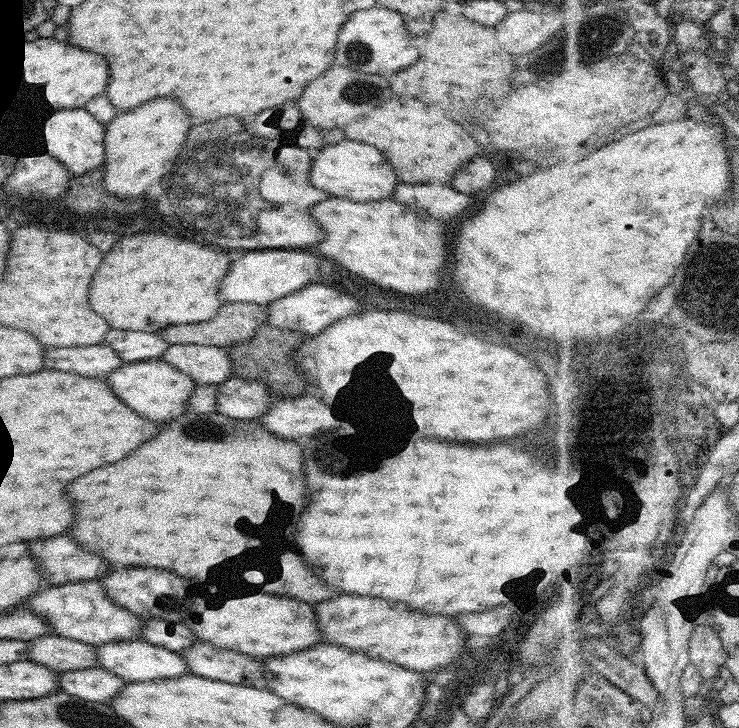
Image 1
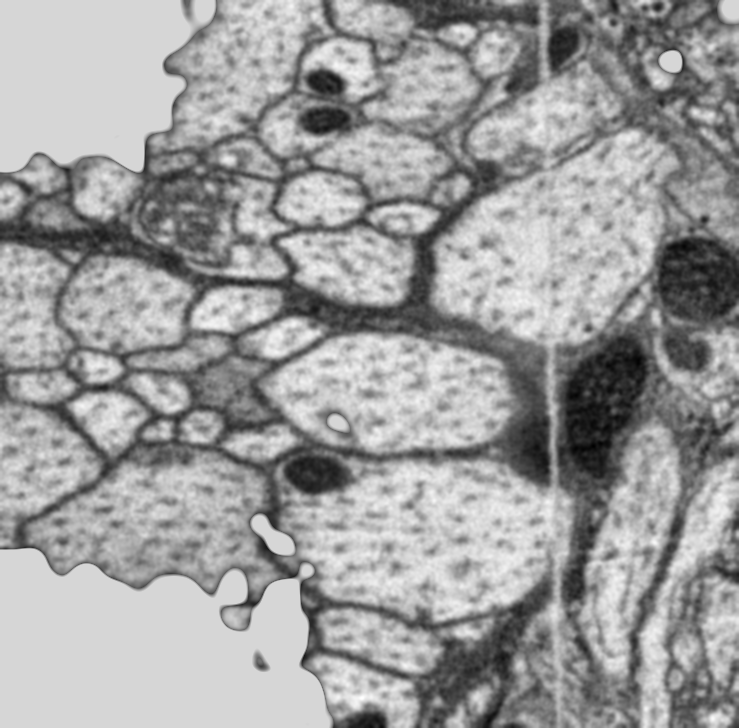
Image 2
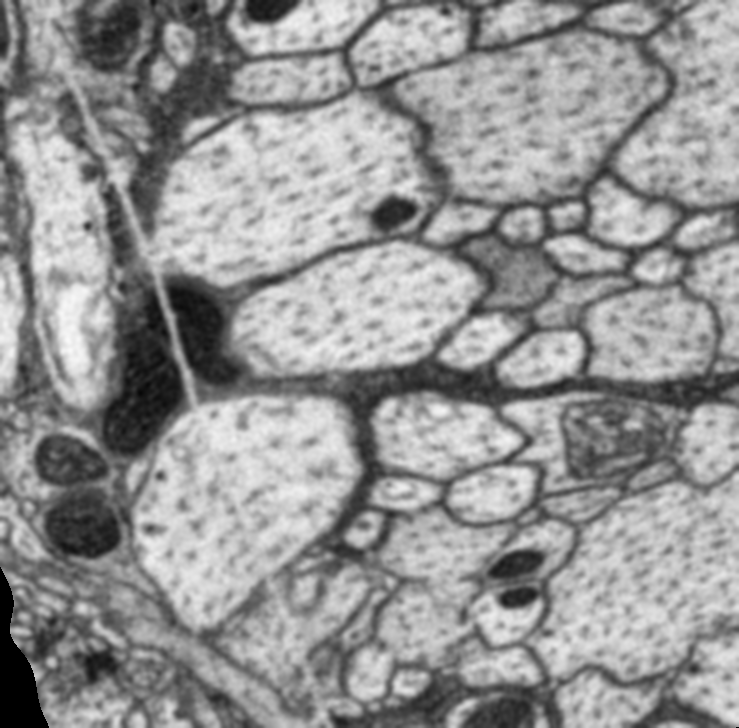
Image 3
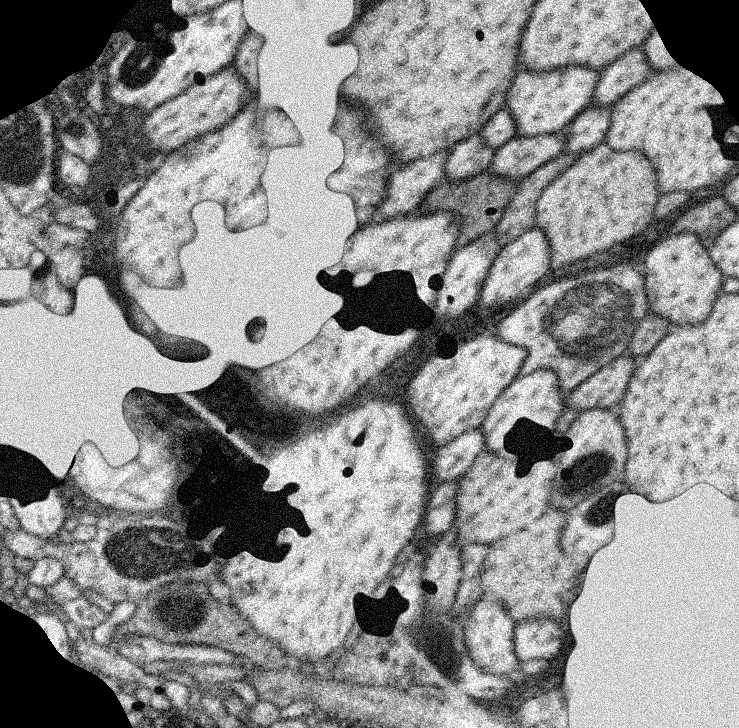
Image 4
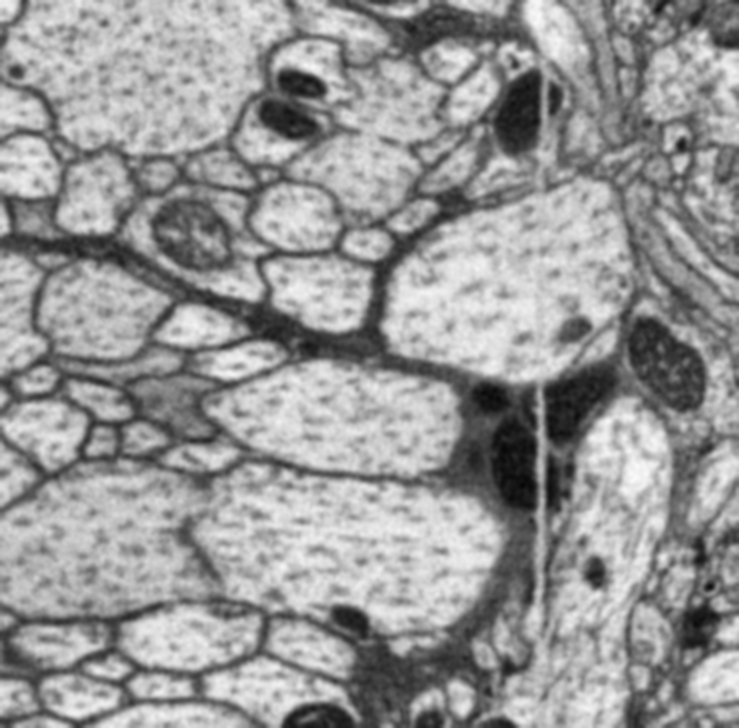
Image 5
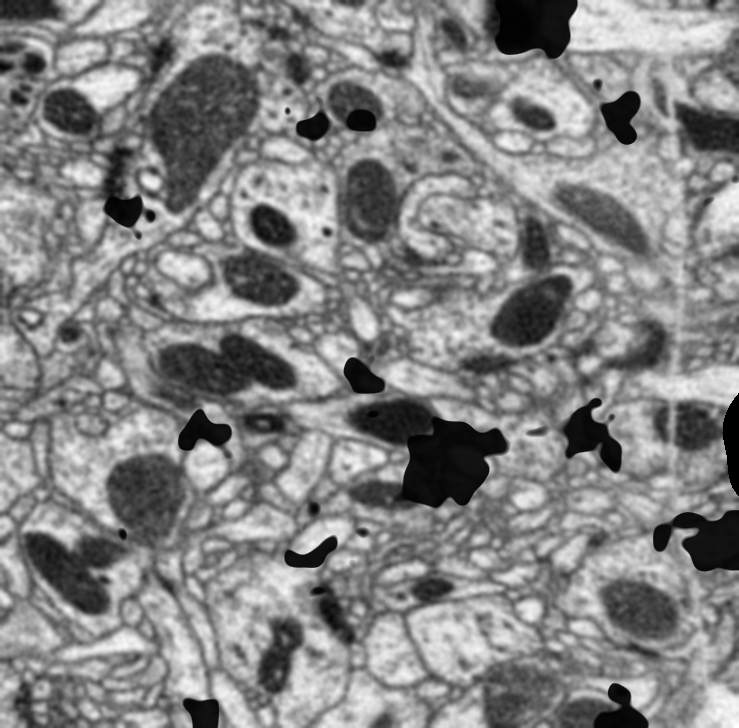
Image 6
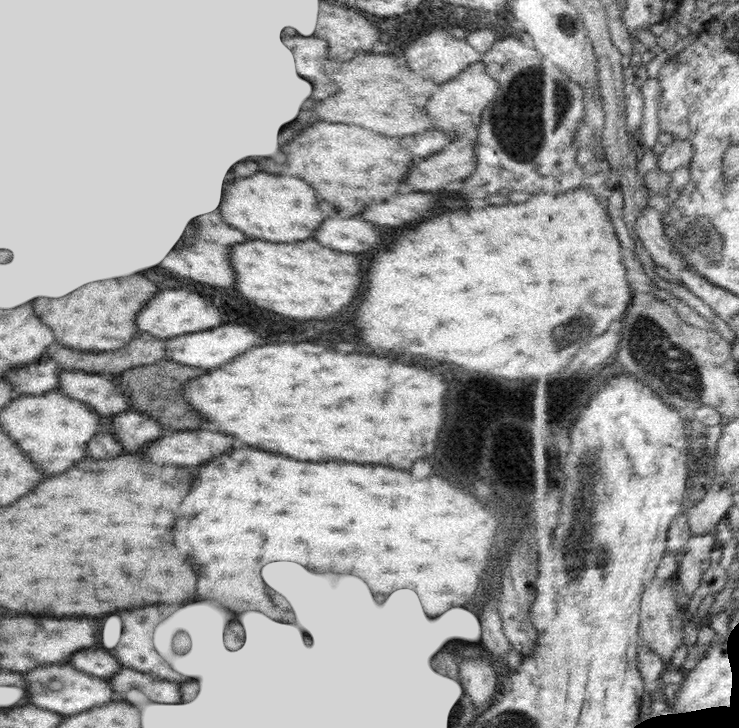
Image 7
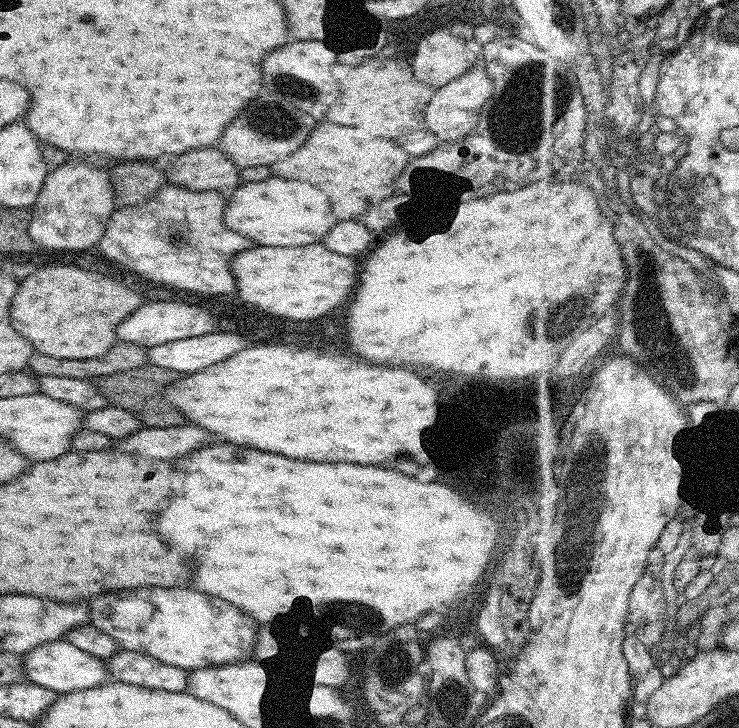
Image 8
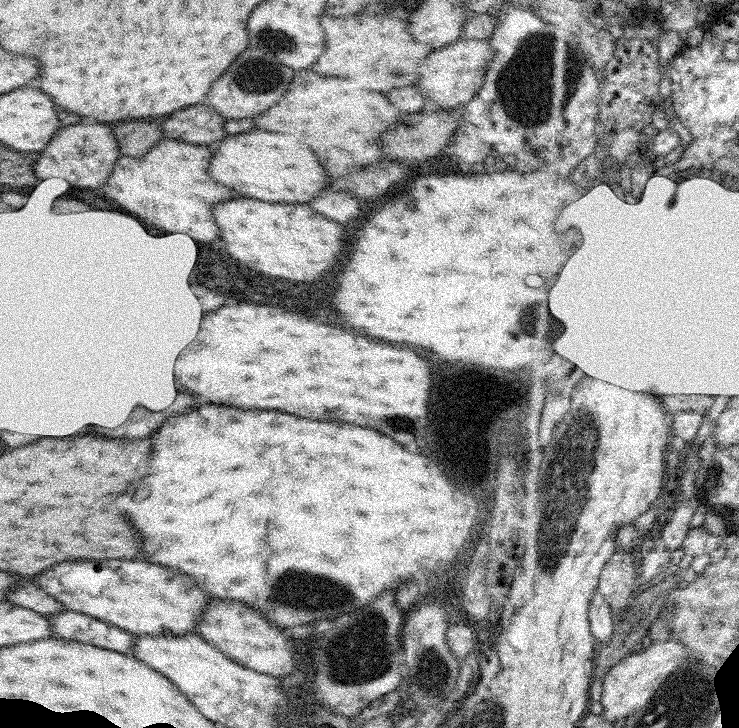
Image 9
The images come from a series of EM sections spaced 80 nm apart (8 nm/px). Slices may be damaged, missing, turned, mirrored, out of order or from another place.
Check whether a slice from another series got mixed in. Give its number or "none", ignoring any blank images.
6

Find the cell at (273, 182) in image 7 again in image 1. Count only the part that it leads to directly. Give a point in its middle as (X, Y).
(358, 172)

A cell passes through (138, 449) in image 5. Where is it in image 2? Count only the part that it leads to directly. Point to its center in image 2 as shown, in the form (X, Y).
(200, 427)

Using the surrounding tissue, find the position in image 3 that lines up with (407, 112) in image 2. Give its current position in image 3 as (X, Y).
(428, 597)

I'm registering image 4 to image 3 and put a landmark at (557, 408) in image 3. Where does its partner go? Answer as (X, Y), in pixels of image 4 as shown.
(533, 315)

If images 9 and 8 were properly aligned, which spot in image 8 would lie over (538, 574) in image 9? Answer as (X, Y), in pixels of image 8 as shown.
(557, 593)

